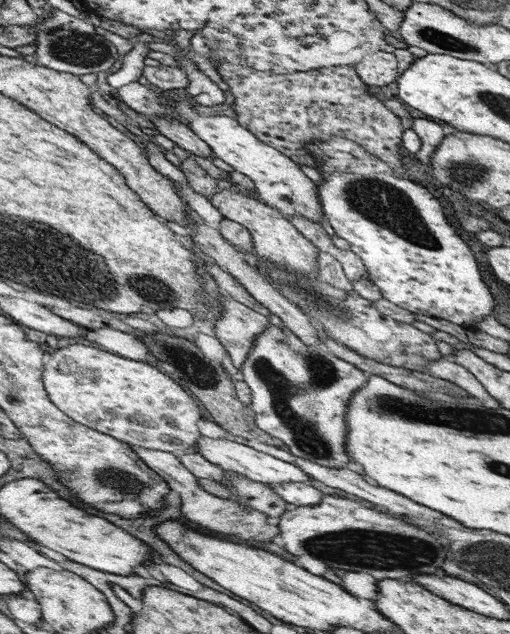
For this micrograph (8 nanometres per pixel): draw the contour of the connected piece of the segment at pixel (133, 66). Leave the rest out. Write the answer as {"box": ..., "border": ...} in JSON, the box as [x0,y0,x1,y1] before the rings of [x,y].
{"box":[108,33,154,89],"border":[[[141,33],[137,39],[134,41],[134,48],[122,56],[122,66],[108,76],[108,85],[118,89],[133,81],[138,81],[138,77],[142,77],[145,66],[144,59],[147,57],[148,50],[151,50],[147,43],[151,42],[154,36]]]}

